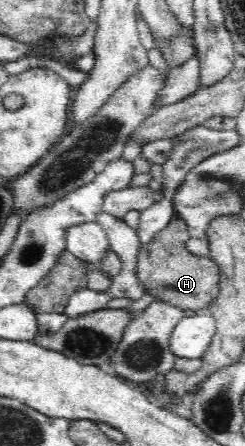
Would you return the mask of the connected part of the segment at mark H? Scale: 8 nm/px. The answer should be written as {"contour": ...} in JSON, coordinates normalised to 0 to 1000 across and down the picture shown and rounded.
{"contour":[[[710,471],[682,509],[616,540],[571,543],[551,587],[551,619],[567,639],[620,666],[743,695],[841,697],[861,673],[890,659],[894,601],[861,581],[780,572],[755,558],[776,534],[763,498]]]}

